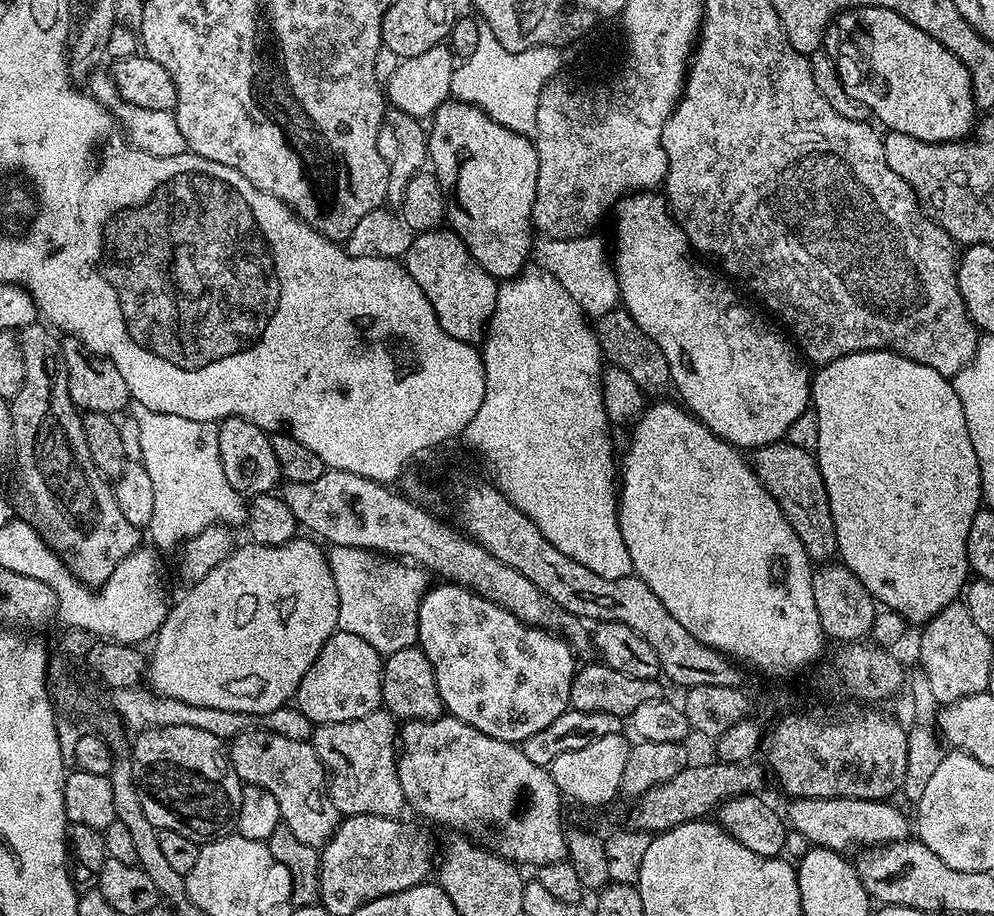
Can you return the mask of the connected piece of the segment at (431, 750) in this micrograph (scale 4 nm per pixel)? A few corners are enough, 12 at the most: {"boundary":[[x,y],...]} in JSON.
{"boundary":[[443,714],[399,729],[404,803],[498,828],[532,868],[567,857],[552,773]]}

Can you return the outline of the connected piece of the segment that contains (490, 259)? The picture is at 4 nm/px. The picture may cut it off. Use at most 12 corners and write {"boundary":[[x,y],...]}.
{"boundary":[[455,98],[427,129],[446,220],[500,282],[529,263],[538,150]]}

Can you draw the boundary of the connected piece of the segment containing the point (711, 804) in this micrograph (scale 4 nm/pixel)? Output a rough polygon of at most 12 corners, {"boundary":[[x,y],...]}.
{"boundary":[[693,763],[635,797],[649,834],[763,793],[765,765]]}

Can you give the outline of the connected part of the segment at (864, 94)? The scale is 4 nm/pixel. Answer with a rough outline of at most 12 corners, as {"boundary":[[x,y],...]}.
{"boundary":[[885,8],[831,40],[846,94],[888,132],[961,141],[966,66]]}

